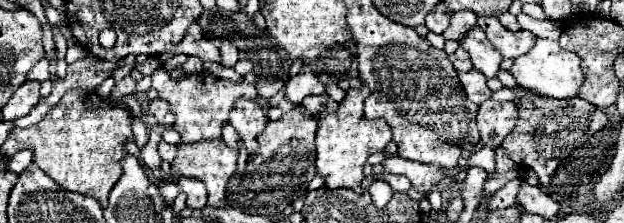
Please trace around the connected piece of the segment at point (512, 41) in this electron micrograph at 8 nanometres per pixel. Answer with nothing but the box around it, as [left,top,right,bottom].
[480,16,536,58]

